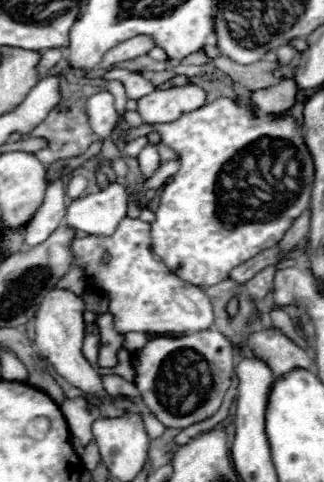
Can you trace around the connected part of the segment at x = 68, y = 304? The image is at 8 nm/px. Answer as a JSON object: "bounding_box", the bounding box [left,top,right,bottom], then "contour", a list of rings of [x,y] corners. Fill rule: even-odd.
{"bounding_box":[36,290,108,400],"contour":[[[50,290],[44,298],[42,304],[36,312],[36,350],[42,358],[46,358],[54,370],[66,378],[72,386],[80,388],[86,396],[104,400],[108,394],[102,386],[102,376],[90,366],[90,362],[82,356],[82,338],[84,338],[84,300],[74,296],[68,290]]]}

